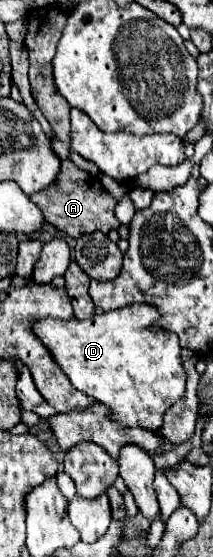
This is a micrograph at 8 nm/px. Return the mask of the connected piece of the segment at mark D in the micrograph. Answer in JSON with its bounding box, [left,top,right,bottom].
[32,304,186,430]

